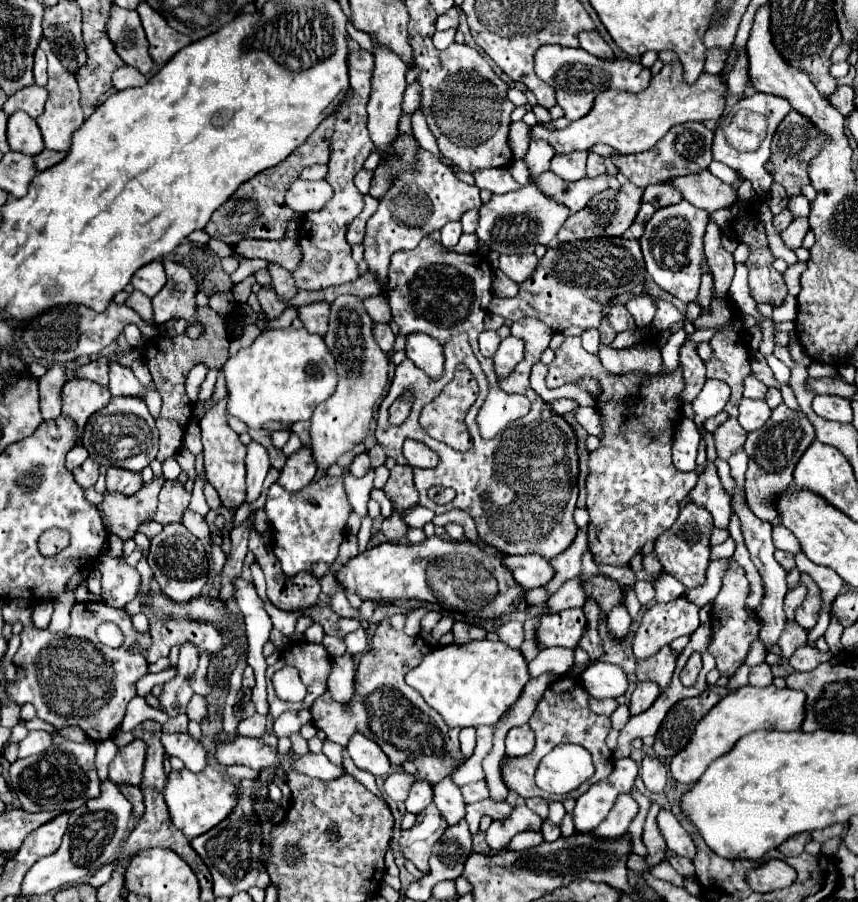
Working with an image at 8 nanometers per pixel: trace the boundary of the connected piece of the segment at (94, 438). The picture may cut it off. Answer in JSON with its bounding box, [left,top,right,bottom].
[82,396,158,472]

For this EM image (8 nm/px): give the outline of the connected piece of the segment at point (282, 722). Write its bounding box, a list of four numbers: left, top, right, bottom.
[274,710,312,736]

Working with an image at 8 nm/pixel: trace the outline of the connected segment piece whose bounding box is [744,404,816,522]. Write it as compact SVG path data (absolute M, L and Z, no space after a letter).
M780 404L772 410L770 420L760 428L748 434L746 440L746 454L748 454L748 470L746 470L746 504L750 504L750 510L754 516L766 522L774 522L778 518L776 510L776 500L782 496L790 482L792 482L792 472L806 452L806 448L816 440L814 426L802 414L800 410L790 410L786 404Z

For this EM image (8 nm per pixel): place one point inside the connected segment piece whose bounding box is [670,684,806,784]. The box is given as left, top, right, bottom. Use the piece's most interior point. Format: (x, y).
(747, 709)

